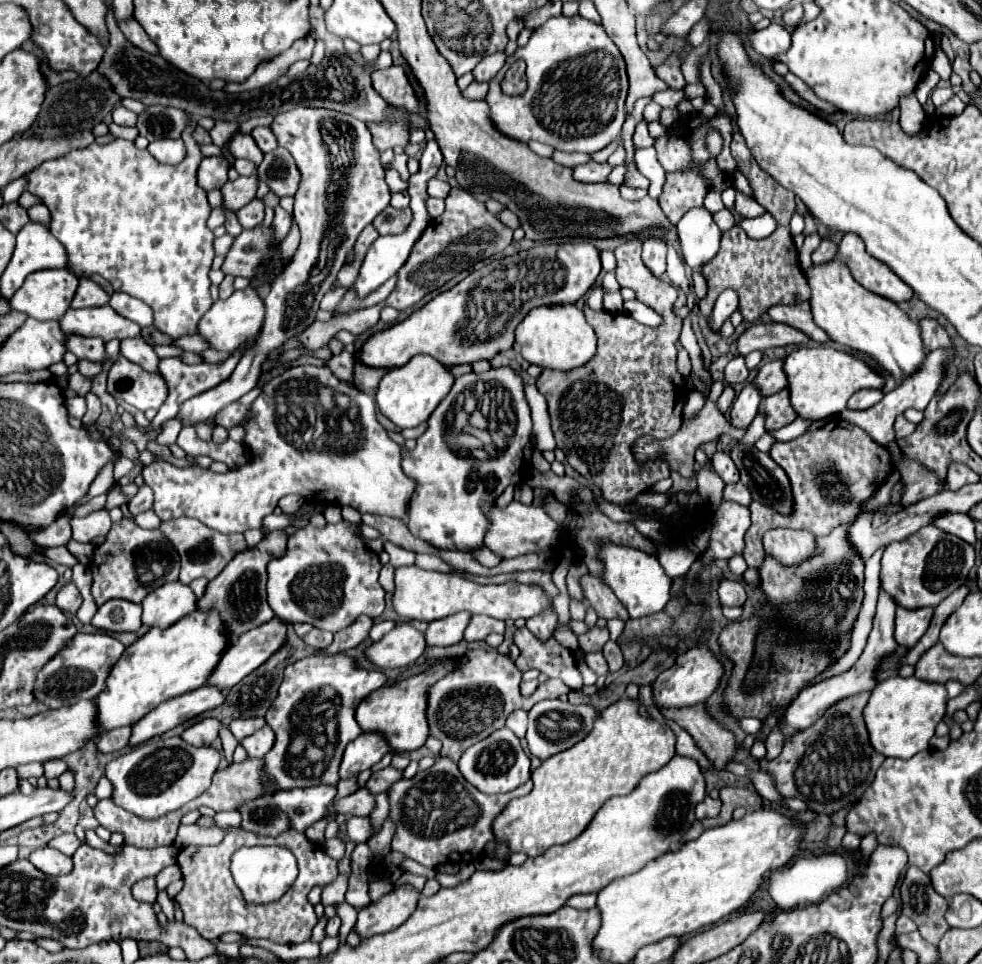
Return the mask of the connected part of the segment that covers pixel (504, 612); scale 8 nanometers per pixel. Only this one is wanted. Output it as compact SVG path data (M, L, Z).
M415 566L395 568L395 592L393 592L393 608L399 616L411 620L433 622L461 610L471 614L485 614L499 620L517 620L517 618L531 618L539 614L543 608L551 604L551 598L539 586L527 586L519 582L505 582L505 584L477 584L465 580L455 574L443 572L427 572Z

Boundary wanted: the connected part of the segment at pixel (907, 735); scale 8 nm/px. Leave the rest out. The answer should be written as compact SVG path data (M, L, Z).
M915 676L911 678L889 678L877 684L875 692L863 710L863 720L867 724L869 740L875 752L893 758L911 758L921 750L929 748L929 738L935 734L935 726L941 722L947 706L947 692L943 684L923 682Z

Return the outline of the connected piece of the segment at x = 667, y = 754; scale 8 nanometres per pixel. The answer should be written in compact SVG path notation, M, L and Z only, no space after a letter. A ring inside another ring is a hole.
M621 698L619 702L611 704L601 712L595 722L595 728L587 740L581 740L573 748L551 756L543 762L531 776L533 790L523 796L515 798L507 804L507 808L495 818L493 832L497 842L505 842L509 852L525 852L529 858L543 854L543 844L567 844L577 838L593 820L597 810L613 796L625 796L633 792L639 784L639 778L647 776L649 772L659 770L675 756L675 734L659 722L649 722L637 714L637 700Z

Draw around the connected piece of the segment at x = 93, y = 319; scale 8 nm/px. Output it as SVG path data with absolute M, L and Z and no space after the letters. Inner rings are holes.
M111 306L101 308L69 308L65 316L59 320L61 330L65 334L81 334L81 336L101 336L105 342L113 338L135 338L141 336L141 326L119 316Z

